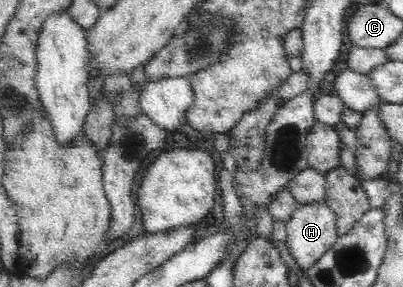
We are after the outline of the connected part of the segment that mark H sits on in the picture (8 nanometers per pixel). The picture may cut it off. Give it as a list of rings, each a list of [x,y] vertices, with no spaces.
[[[324,200],[298,206],[286,223],[286,244],[300,270],[308,270],[336,244],[336,215]]]

